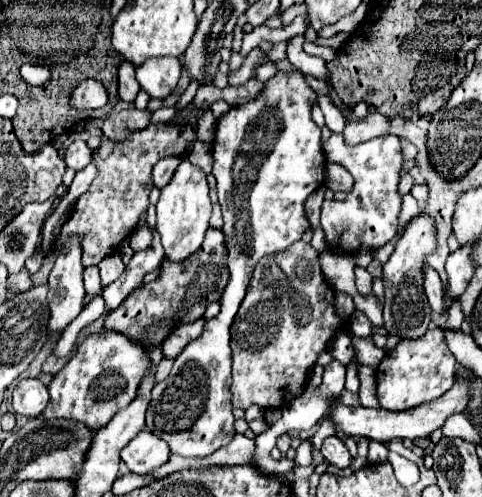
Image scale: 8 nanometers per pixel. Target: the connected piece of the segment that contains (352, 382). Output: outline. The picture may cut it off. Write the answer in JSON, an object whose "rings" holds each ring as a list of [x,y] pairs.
{"rings":[[[354,355],[352,363],[350,363],[346,369],[348,369],[348,375],[346,375],[346,389],[352,391],[352,393],[356,393],[358,387],[360,387],[360,379],[358,379],[358,359],[356,359],[356,355]]]}

